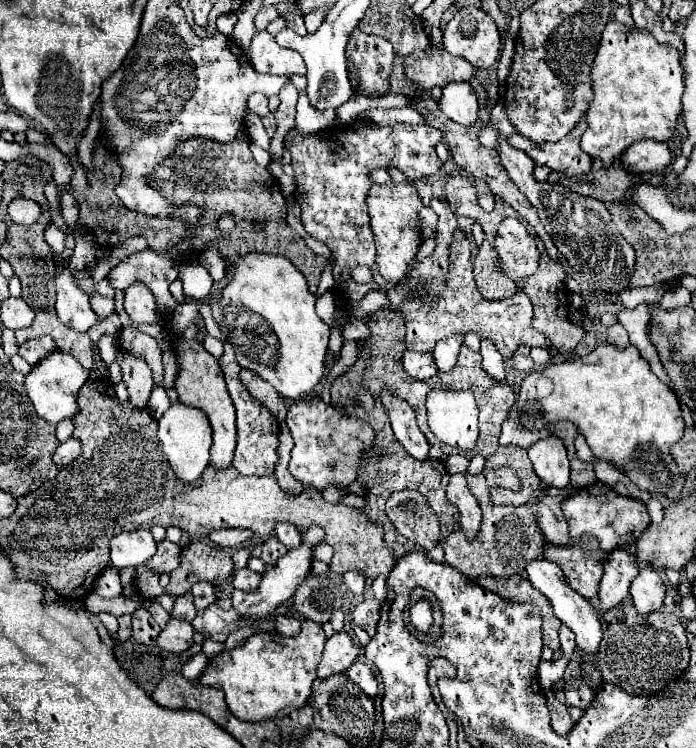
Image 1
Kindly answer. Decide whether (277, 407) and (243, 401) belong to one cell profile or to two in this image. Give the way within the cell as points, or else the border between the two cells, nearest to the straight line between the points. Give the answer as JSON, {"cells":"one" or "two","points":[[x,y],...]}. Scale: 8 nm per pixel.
{"cells":"two","points":[[241,368],[239,376],[242,383],[258,401],[261,401],[270,410],[270,413],[279,422]]}

